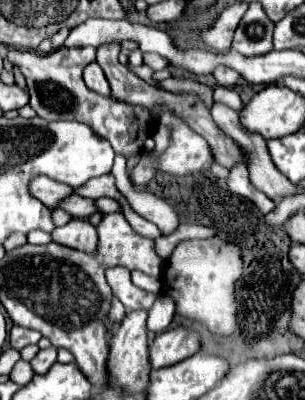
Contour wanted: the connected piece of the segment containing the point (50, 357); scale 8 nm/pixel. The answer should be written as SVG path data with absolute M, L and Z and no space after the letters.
M49 346L45 350L39 350L39 354L31 360L31 366L33 366L35 374L45 374L53 366L55 360L57 360L57 348Z

